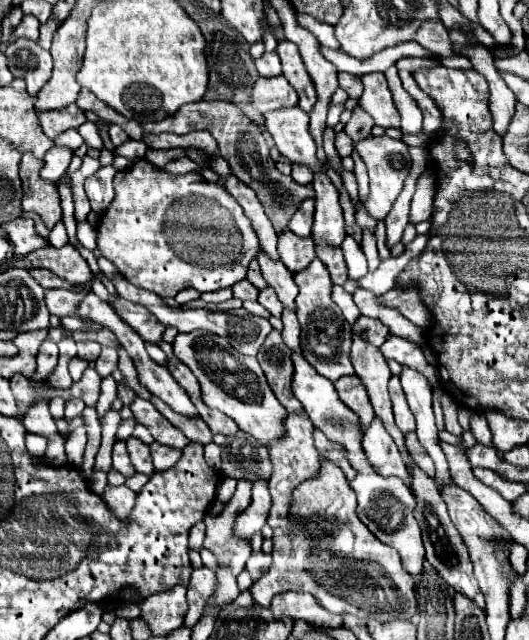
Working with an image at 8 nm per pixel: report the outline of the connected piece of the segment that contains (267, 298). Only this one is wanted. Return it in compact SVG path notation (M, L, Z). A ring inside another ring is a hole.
M270 286L264 288L264 290L260 290L260 294L258 294L258 302L260 302L272 316L278 316L278 318L280 318L284 306L282 306L282 302L278 300L278 296L274 294L274 290L270 290Z

